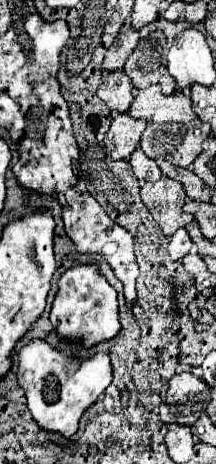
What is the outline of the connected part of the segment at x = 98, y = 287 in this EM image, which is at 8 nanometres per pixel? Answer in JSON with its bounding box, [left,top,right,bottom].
[50,264,120,348]

